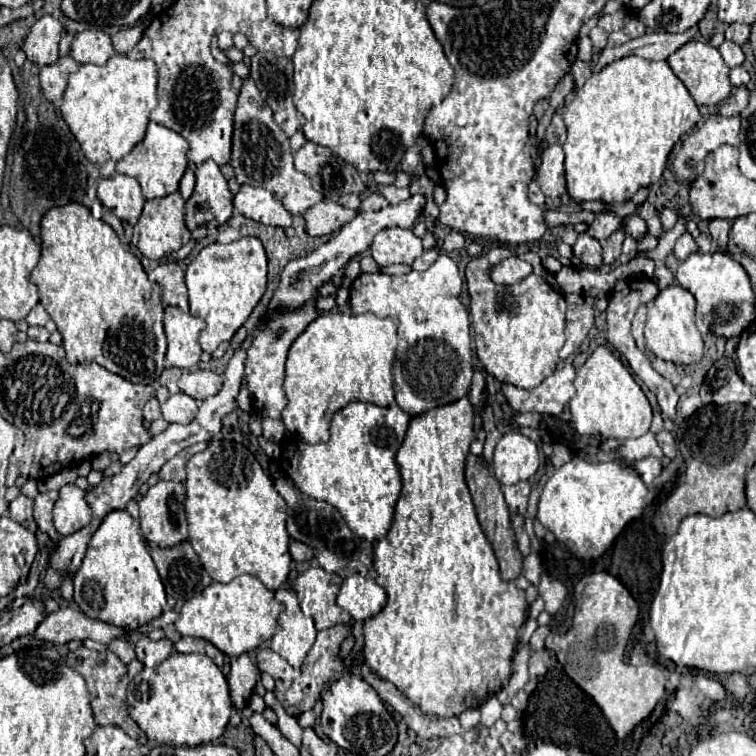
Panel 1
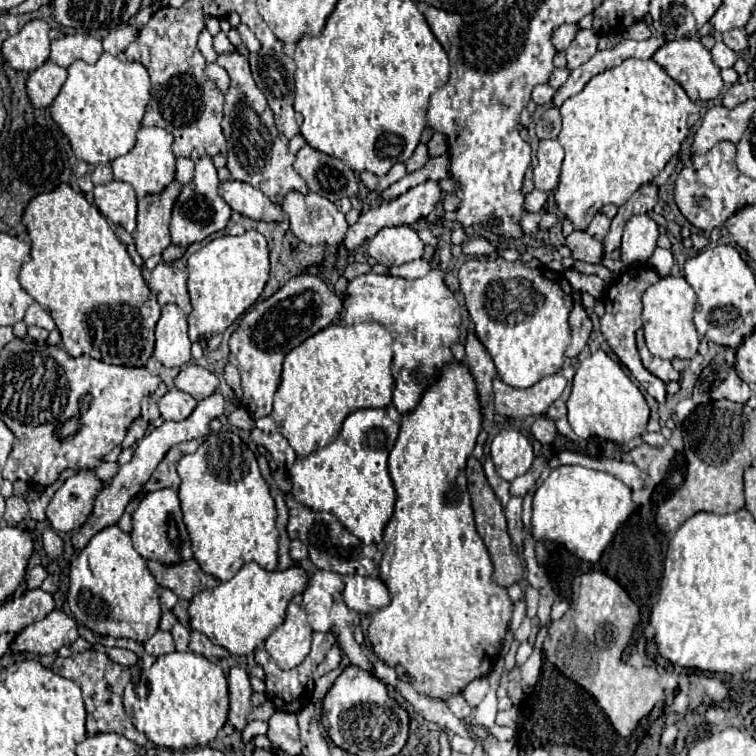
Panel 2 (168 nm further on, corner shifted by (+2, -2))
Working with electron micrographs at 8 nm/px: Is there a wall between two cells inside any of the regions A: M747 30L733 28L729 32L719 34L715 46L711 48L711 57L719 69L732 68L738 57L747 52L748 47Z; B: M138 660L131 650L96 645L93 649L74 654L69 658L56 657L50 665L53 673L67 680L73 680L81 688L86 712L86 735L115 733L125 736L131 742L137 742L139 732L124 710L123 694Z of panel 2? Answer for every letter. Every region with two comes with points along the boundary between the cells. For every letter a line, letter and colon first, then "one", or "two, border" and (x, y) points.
A: two, border (718, 38), (729, 47), (740, 54)
B: two, border (93, 649), (103, 651), (118, 663), (132, 668)

